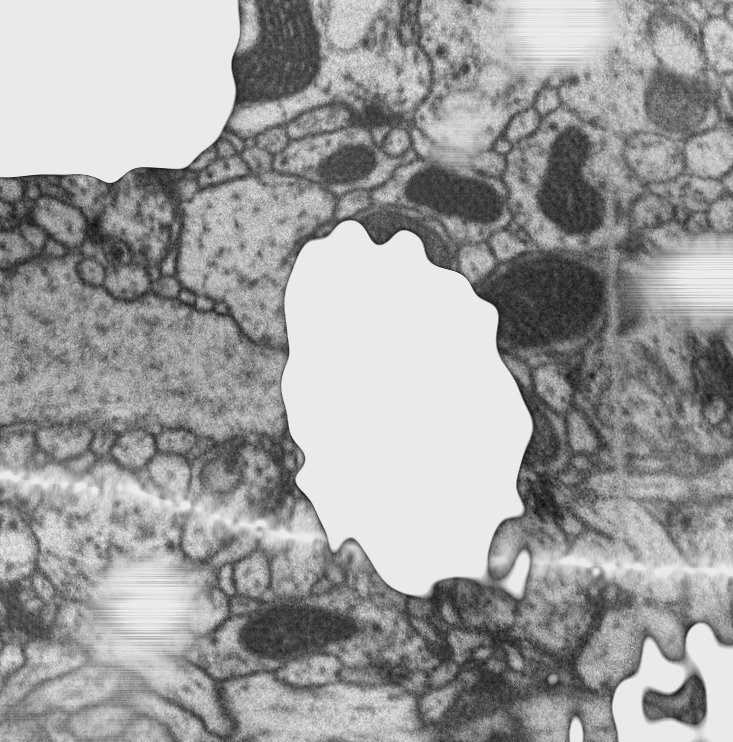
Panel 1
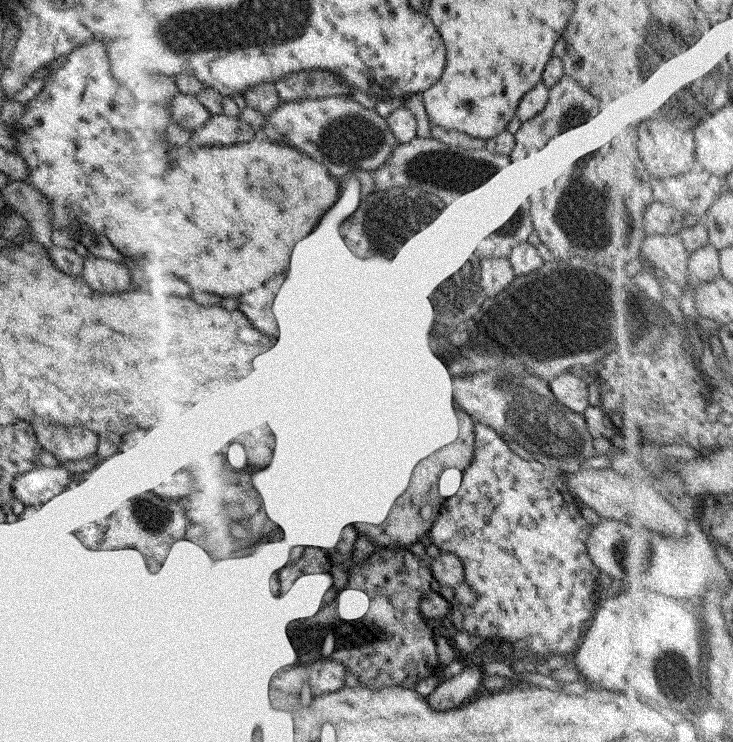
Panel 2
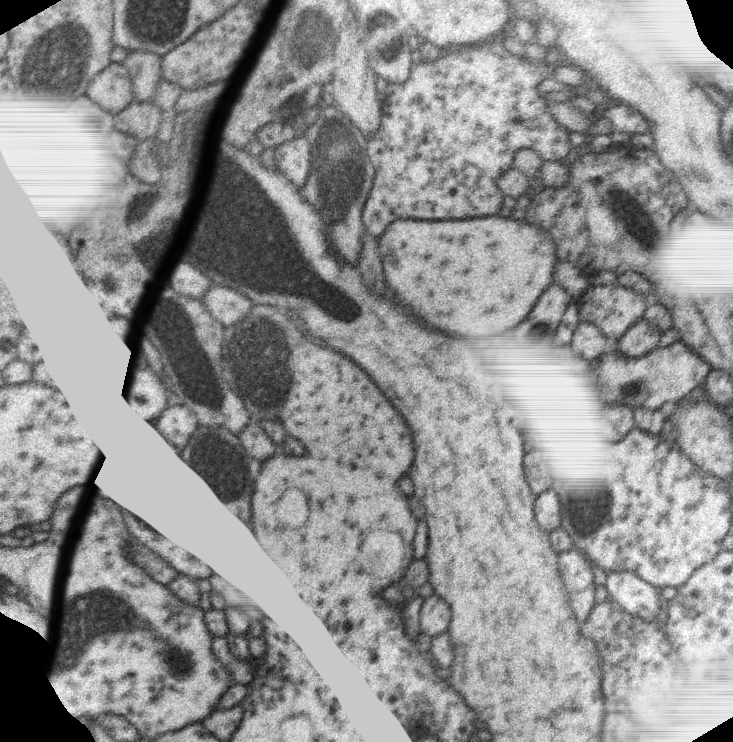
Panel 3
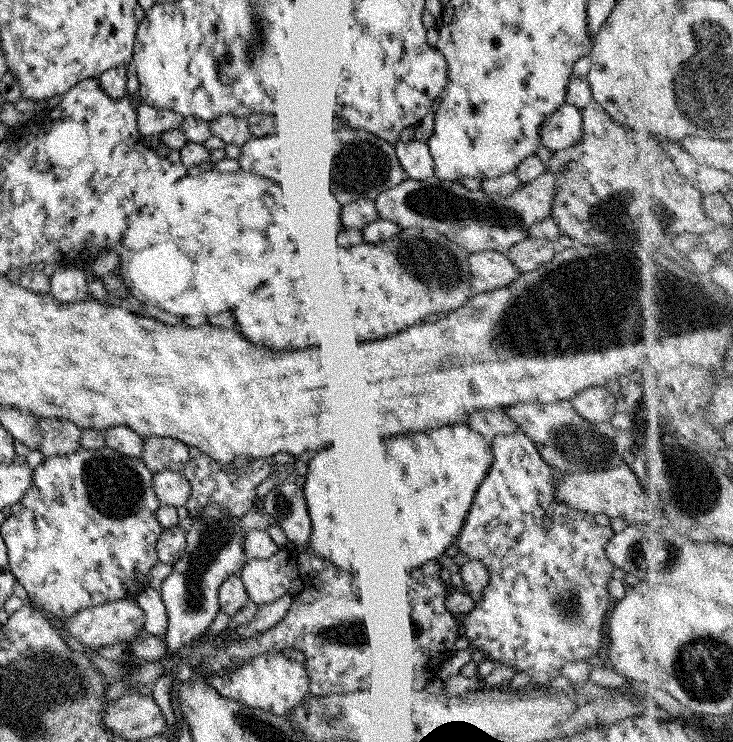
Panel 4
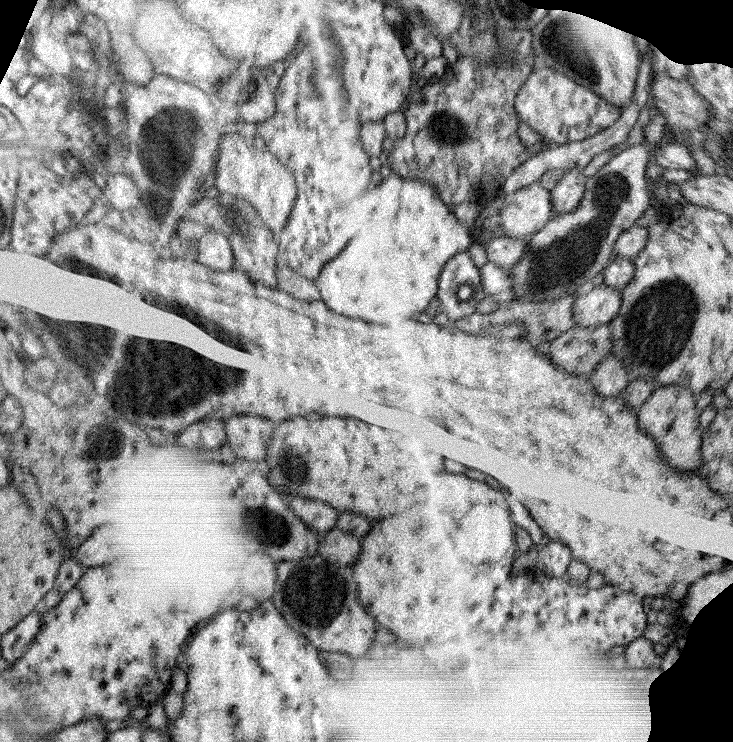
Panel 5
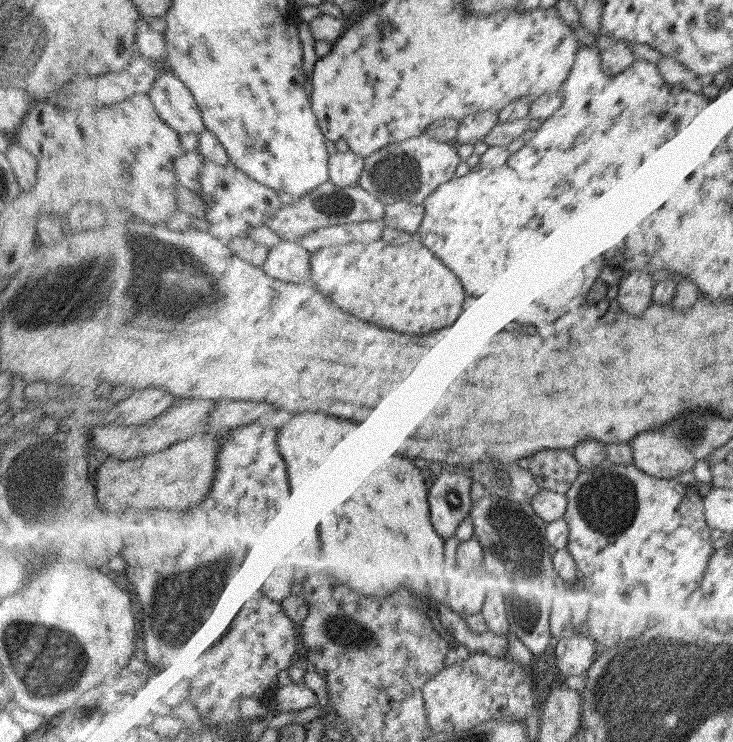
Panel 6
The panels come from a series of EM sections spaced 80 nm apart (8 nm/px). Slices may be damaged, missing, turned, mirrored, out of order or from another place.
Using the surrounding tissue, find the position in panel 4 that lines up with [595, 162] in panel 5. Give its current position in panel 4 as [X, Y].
[215, 631]

